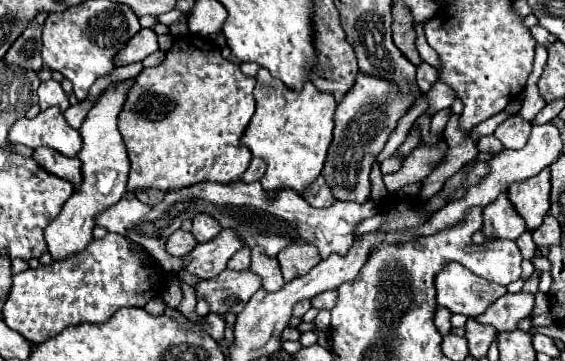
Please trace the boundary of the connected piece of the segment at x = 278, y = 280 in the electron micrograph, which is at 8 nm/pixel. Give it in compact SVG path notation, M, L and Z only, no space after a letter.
M261 248L251 250L251 266L249 266L249 270L263 280L261 288L267 290L267 292L277 292L277 290L281 290L285 286L285 280L281 276L277 258L265 256Z

